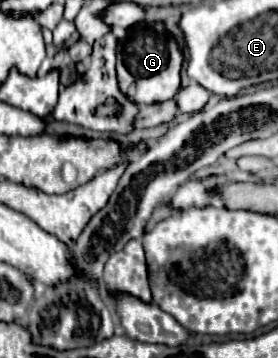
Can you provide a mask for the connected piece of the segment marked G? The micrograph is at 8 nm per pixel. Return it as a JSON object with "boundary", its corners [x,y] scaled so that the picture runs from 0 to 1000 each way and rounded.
{"boundary":[[[496,64],[468,98],[424,120],[424,232],[432,254],[489,293],[604,282],[647,249],[647,187],[655,148],[626,103],[604,98],[583,64]]]}

